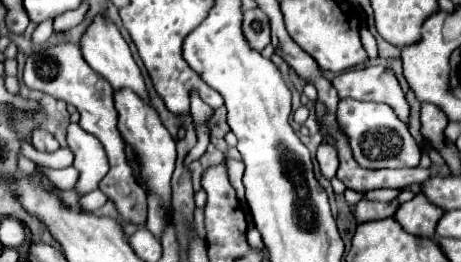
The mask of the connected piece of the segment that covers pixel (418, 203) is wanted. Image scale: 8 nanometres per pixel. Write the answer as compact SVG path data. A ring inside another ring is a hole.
M416 195L412 201L398 207L394 213L394 219L402 225L406 233L412 233L416 237L434 237L434 227L444 211L436 205L432 205L424 195Z

